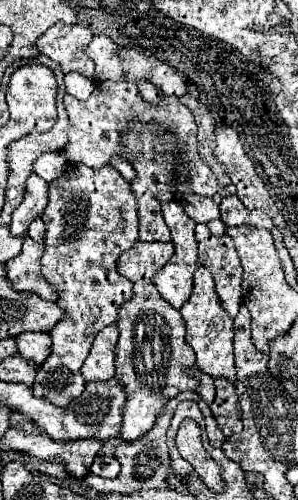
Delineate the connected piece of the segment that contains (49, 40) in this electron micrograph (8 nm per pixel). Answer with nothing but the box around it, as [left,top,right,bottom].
[36,22,94,78]

